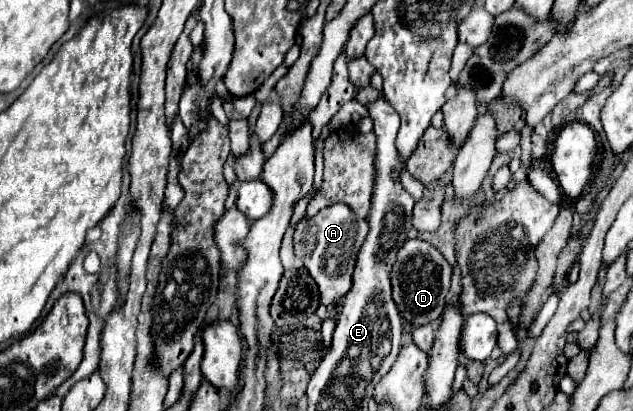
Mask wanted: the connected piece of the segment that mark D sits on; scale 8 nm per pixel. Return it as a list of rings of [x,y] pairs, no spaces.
[[[420,238],[406,240],[396,254],[396,262],[392,264],[390,282],[392,300],[398,306],[400,318],[410,326],[424,326],[436,322],[440,318],[440,312],[444,312],[446,296],[452,286],[452,266],[430,242],[424,242]]]

